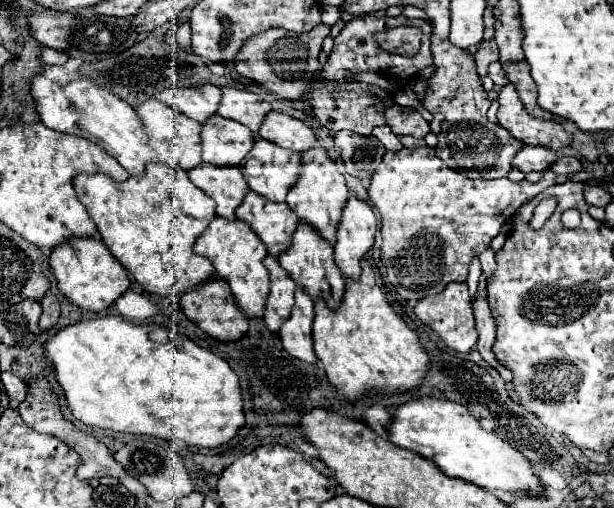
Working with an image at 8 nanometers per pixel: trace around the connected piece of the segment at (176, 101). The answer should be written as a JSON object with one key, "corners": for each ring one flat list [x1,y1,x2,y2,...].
{"corners":[[200,84,190,88,168,88,164,92,158,92,156,98,202,124,216,112,220,102,220,88,214,84]]}

